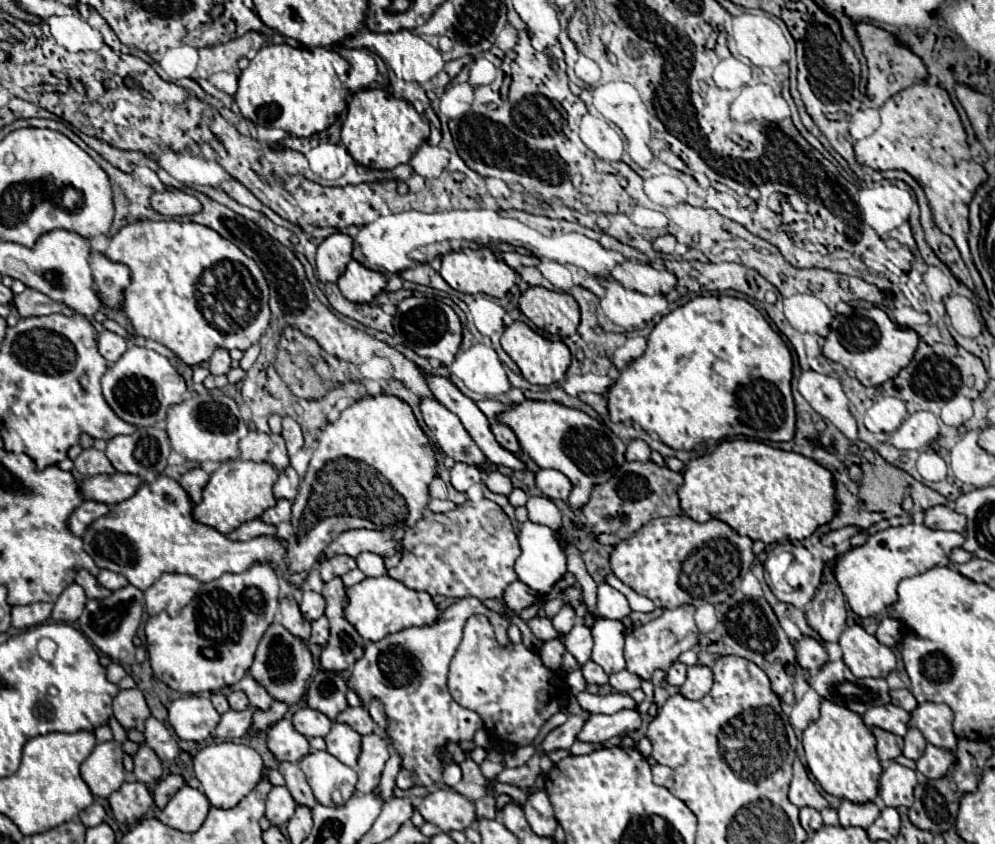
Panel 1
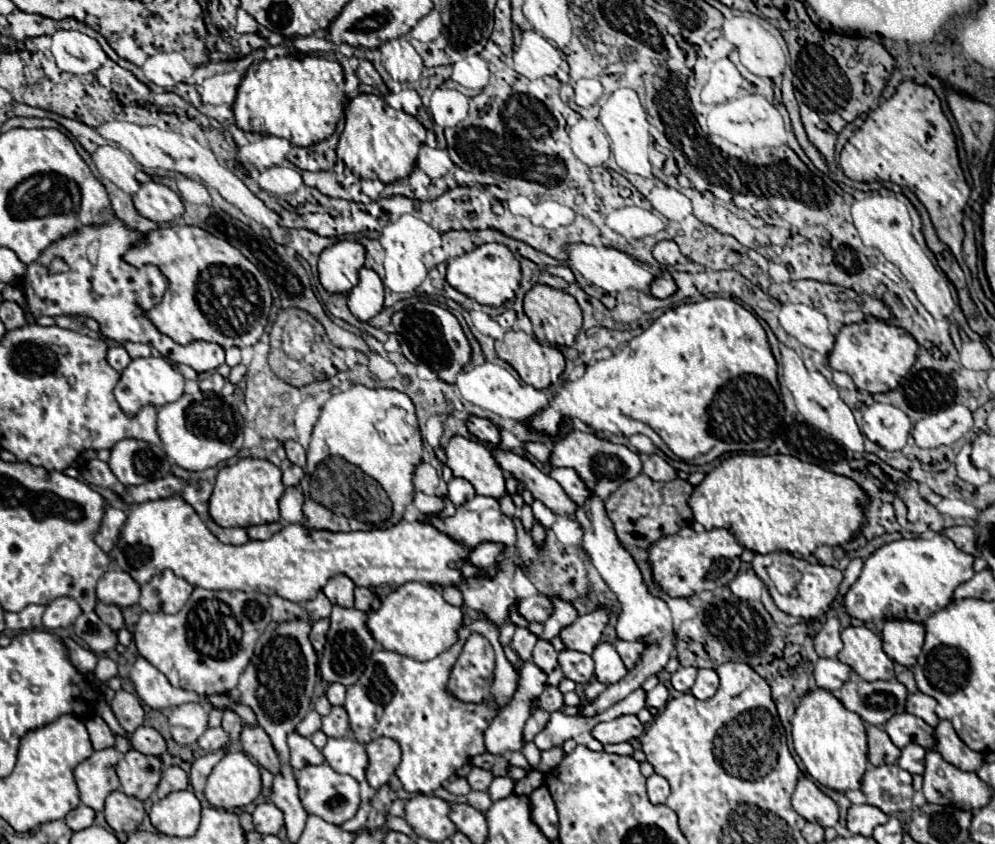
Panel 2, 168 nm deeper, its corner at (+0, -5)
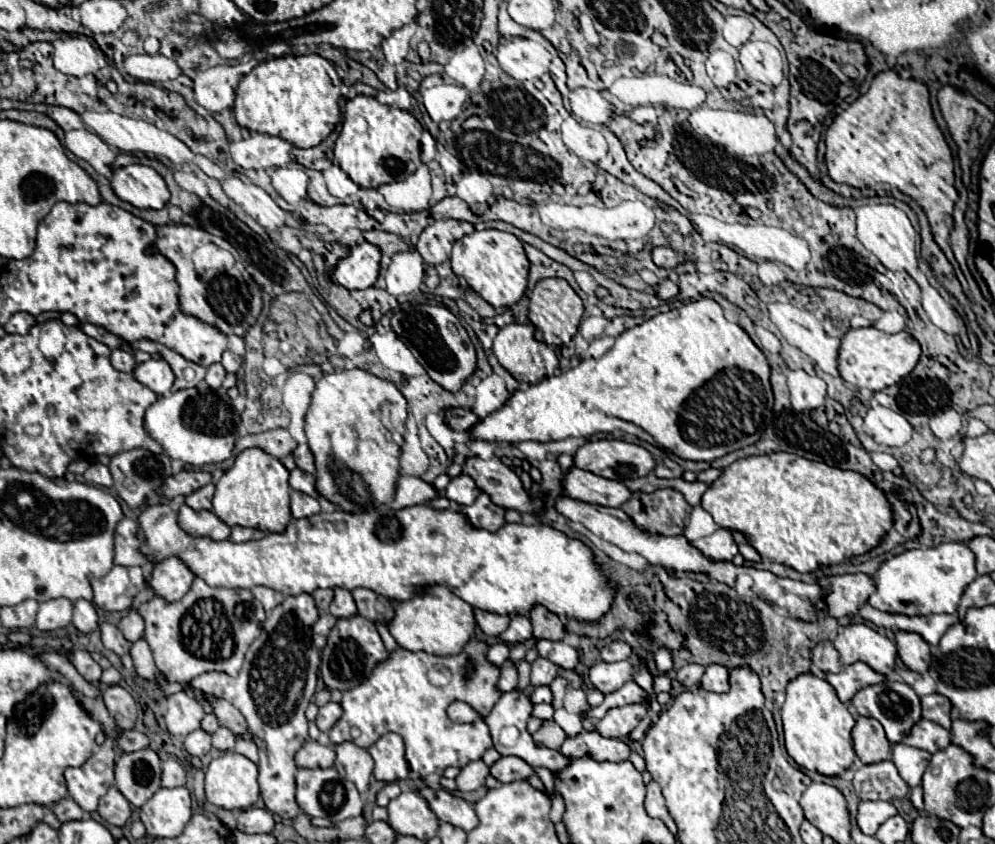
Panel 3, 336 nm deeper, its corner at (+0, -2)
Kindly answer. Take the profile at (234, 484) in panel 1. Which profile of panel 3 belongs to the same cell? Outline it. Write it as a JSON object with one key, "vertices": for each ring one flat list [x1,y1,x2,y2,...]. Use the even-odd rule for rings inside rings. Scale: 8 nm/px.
{"vertices":[[245,449,235,459,235,465,217,481,213,513,229,527,243,525,263,533,283,533,293,519,289,509,289,471,263,449]]}

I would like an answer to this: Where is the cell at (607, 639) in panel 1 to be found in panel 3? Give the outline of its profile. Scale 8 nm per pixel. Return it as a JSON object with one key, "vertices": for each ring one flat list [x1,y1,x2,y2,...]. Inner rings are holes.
{"vertices":[[599,661,589,669,589,681,601,693,617,691,627,681,633,681,633,677,635,677,635,667,629,661,617,661,617,663]]}

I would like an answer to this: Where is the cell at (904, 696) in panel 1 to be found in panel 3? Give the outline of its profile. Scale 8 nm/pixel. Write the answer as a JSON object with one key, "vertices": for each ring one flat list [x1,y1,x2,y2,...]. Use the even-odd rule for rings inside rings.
{"vertices":[[927,695,921,697,923,717,939,723,945,729,951,729,951,701,943,695]]}

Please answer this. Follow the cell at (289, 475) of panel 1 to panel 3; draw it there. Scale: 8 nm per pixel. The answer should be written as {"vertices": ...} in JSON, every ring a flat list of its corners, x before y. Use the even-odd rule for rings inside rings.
{"vertices":[[291,491,291,513,295,519,311,517,319,513,319,501,315,497,309,497,299,491]]}

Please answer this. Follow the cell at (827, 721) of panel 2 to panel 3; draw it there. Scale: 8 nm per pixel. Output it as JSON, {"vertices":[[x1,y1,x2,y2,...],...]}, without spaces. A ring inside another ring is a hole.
{"vertices":[[801,673,799,677,791,679,787,683,781,719,787,753,799,767,817,771,821,775,839,775,855,761,851,743,851,729,855,727,855,719,825,679,813,673]]}

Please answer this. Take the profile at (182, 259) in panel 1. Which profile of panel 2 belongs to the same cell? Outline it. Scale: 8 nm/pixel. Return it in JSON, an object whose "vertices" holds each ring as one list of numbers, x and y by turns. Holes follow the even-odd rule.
{"vertices":[[159,226,143,236,141,246,131,246,123,260,135,268,143,268,147,264,157,266,167,278,167,290,163,300,149,310,141,310,145,318,149,318,155,328,169,336,179,344,189,344,195,340,219,342,225,348,247,348,253,346,265,332,269,310,271,310,271,290,265,276,251,264,237,248,233,248,227,240,219,240,217,236,195,228,195,226]]}

